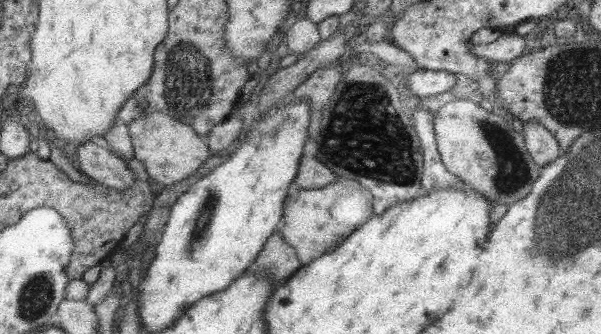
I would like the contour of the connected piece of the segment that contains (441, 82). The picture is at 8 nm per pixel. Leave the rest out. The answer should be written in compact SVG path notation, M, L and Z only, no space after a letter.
M419 68L403 82L402 90L406 89L420 98L435 96L448 91L458 78L455 73L446 70L435 71Z

